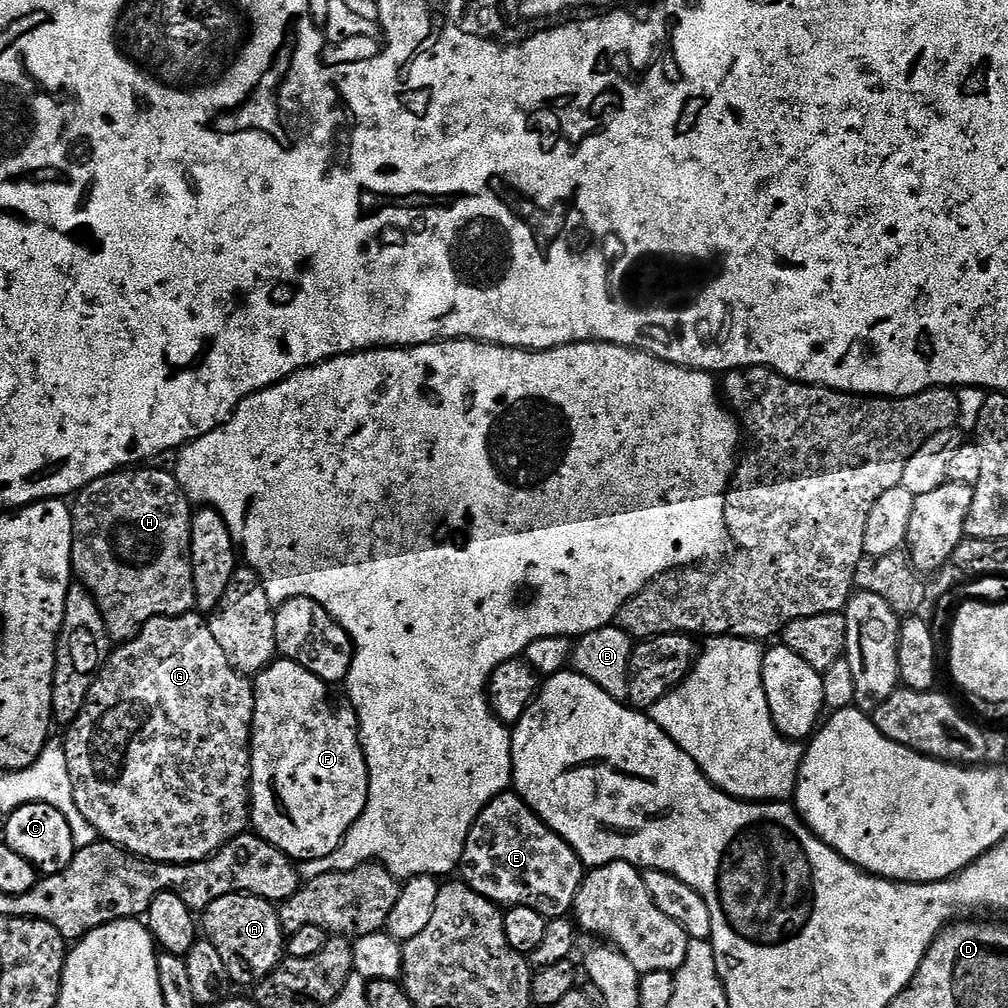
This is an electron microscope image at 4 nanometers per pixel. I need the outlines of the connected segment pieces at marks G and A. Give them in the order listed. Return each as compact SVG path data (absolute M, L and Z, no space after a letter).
M203 615L159 616L149 622L134 640L121 643L108 658L108 663L95 677L92 691L84 708L75 717L76 725L72 728L72 737L66 743L68 764L134 764L140 770L140 782L144 772L144 784L140 784L134 794L130 792L130 800L122 802L122 806L102 806L102 802L78 802L86 822L96 832L101 841L116 844L128 852L135 852L146 860L157 860L163 864L195 864L197 860L206 860L216 855L225 844L236 836L245 835L250 828L252 814L252 723L256 709L256 689L253 681L236 669L226 658L226 650L218 646L218 638L214 638L211 623Z
M237 894L218 898L209 908L203 909L202 928L206 931L207 939L211 940L229 961L235 962L248 976L253 976L253 981L259 982L266 976L272 975L286 959L286 933L280 924L280 914L277 905L270 900L263 900L261 896L246 896Z

